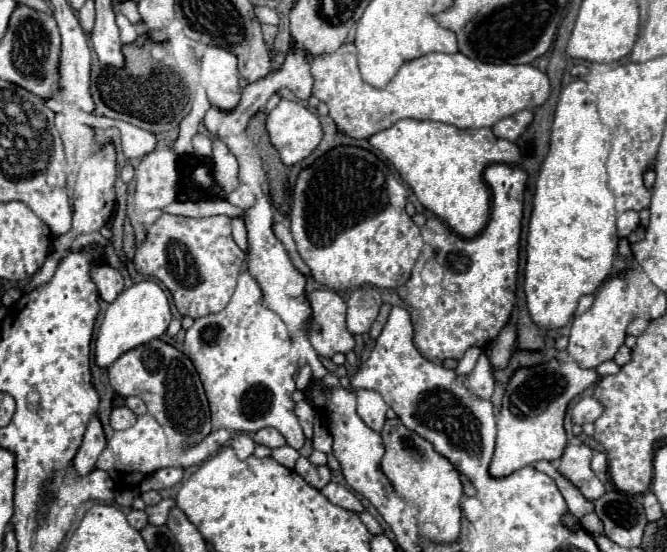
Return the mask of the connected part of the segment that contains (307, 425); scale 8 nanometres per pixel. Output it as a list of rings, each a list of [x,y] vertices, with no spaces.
[[[302,400],[302,402],[296,404],[294,412],[296,412],[296,416],[298,416],[300,424],[302,424],[304,436],[306,436],[308,440],[312,440],[312,436],[314,436],[314,408],[312,408],[306,400]]]

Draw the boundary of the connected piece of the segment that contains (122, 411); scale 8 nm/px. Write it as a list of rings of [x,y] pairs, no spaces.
[[[120,406],[120,408],[114,408],[114,410],[112,410],[110,426],[112,426],[114,430],[126,430],[126,428],[130,428],[134,422],[136,422],[136,414],[134,414],[128,406]]]

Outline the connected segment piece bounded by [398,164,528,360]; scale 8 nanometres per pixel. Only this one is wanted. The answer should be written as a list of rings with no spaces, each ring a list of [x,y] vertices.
[[[490,164],[484,170],[484,180],[492,190],[492,218],[474,238],[458,236],[436,216],[422,226],[424,250],[410,280],[398,288],[398,296],[420,316],[414,344],[424,358],[460,360],[466,348],[486,346],[508,322],[516,302],[526,178],[526,170],[510,164]]]

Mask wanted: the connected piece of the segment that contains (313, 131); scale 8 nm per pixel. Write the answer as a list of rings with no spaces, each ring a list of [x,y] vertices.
[[[282,100],[266,120],[266,128],[274,148],[286,166],[308,158],[322,140],[322,126],[318,114],[310,108]]]

